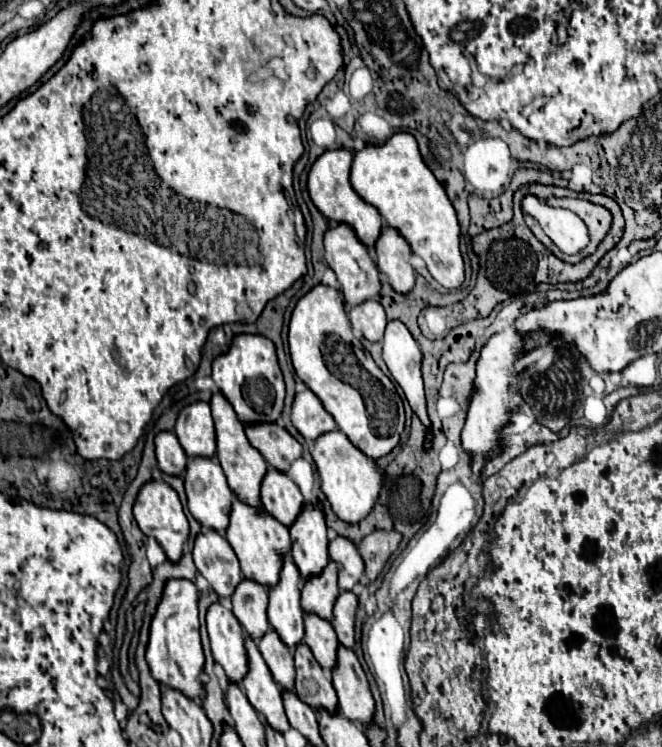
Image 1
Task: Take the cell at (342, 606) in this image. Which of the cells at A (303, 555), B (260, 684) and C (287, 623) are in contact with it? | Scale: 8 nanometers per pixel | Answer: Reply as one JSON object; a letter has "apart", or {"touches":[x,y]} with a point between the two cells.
{"A":"apart","B":"apart","C":"apart"}

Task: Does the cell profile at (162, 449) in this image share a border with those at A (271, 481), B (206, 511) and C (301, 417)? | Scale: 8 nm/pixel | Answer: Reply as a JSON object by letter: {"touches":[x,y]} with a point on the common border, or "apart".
{"A":"apart","B":{"touches":[185,467]},"C":"apart"}

